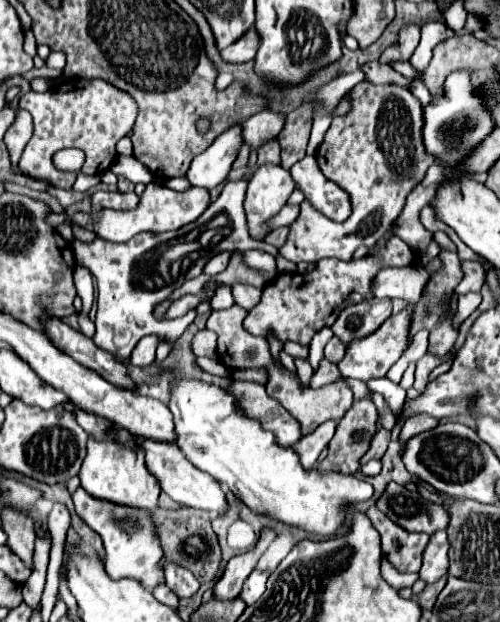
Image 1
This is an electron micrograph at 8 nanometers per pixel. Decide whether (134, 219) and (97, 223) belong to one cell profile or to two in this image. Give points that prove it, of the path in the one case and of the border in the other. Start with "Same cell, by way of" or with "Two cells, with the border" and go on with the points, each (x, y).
Same cell, by way of (115, 221)

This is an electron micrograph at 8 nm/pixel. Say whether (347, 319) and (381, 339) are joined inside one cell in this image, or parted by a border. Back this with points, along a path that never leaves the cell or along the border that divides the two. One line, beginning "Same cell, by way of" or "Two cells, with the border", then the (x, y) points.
Two cells, with the border (347, 345), (355, 339), (363, 338), (375, 332), (392, 315)

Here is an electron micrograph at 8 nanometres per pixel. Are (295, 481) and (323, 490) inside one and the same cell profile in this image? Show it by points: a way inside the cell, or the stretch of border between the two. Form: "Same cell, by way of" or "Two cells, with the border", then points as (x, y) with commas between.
Same cell, by way of (309, 484)

